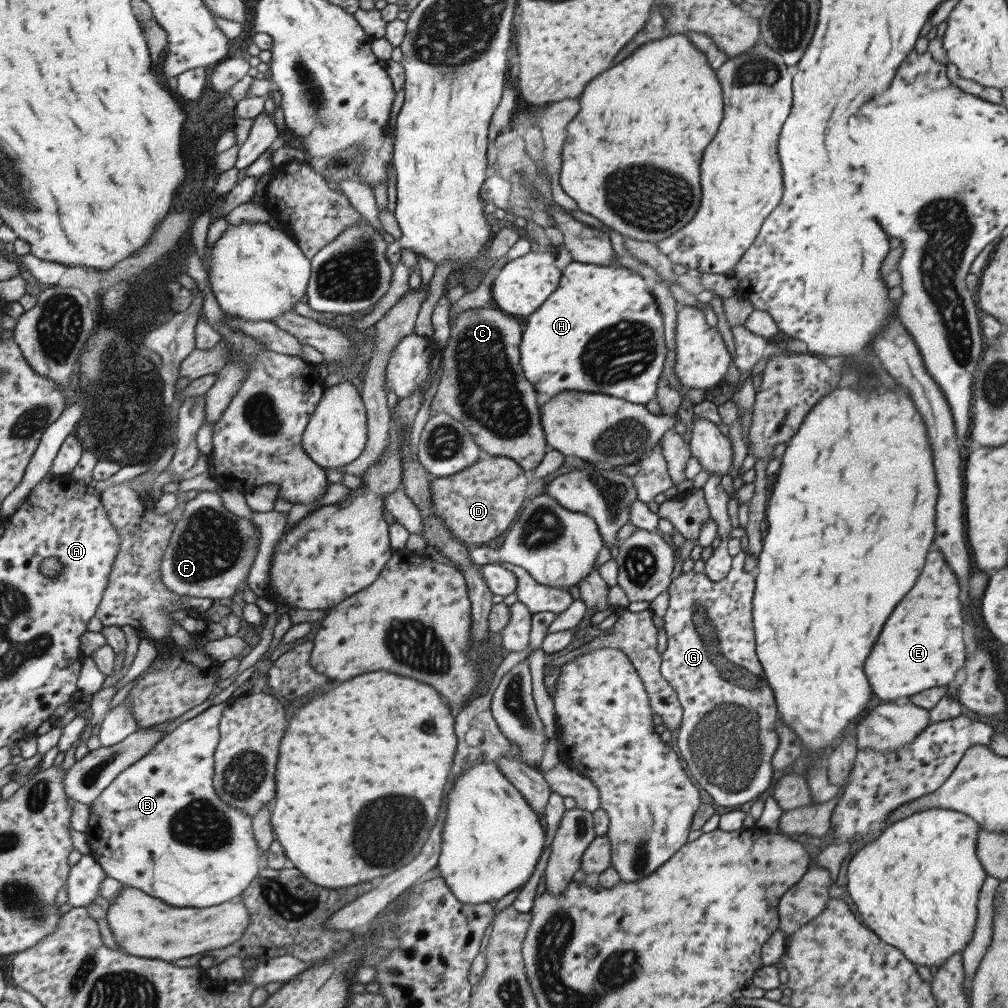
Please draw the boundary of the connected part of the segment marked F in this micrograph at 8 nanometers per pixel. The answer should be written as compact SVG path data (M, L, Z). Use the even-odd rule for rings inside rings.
M201 490L185 503L181 518L174 524L168 538L163 558L159 565L160 580L164 588L173 594L195 596L195 598L222 599L235 594L235 590L245 583L246 574L258 551L260 533L248 517L239 517L223 508L216 493Z

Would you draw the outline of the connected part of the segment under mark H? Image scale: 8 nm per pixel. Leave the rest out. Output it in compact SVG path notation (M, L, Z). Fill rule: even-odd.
M572 260L560 270L555 290L527 316L518 351L523 374L536 392L548 397L563 391L605 393L633 404L645 405L655 397L663 368L666 353L663 321L653 293L635 270Z

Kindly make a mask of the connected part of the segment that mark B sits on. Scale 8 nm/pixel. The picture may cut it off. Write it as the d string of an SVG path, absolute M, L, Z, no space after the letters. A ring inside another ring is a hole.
M231 698L222 701L219 704L211 705L204 711L180 723L170 733L163 735L152 747L149 752L146 752L137 762L130 764L124 768L115 778L98 794L98 797L89 806L88 823L84 833L87 844L90 850L90 856L95 859L95 862L100 866L100 869L107 877L114 878L117 882L124 884L125 887L136 888L141 892L157 898L163 903L175 907L192 907L206 908L216 906L223 902L236 900L240 897L243 890L250 885L250 882L259 872L259 858L266 856L265 850L260 850L256 847L256 842L253 838L252 818L250 814L242 812L238 808L227 806L215 794L212 787L212 774L214 767L213 753L219 740L218 722L223 708L231 702Z

